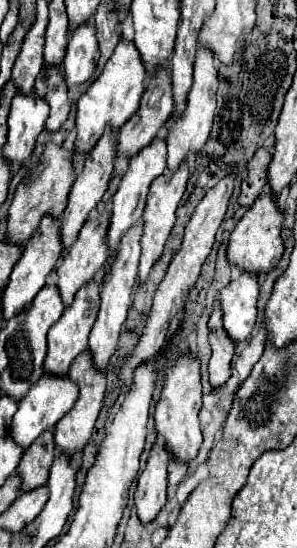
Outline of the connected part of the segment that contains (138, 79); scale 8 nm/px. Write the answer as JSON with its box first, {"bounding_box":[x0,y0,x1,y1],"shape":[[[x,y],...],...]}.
{"bounding_box":[74,39,146,157],"shape":[[[120,39],[114,55],[108,59],[100,77],[78,99],[74,155],[86,157],[94,149],[94,145],[98,143],[98,139],[102,137],[102,133],[106,131],[108,125],[114,133],[118,133],[122,129],[122,125],[132,119],[140,107],[140,97],[146,89],[144,85],[146,85],[146,71],[144,71],[138,49],[132,43],[126,43],[124,39]]]}

